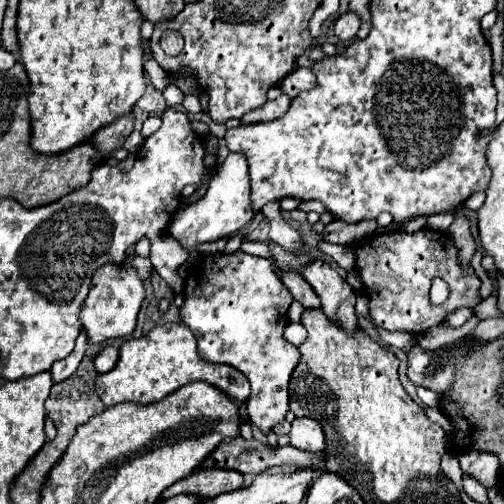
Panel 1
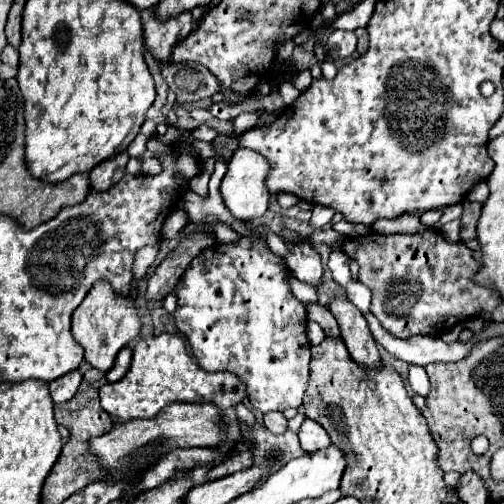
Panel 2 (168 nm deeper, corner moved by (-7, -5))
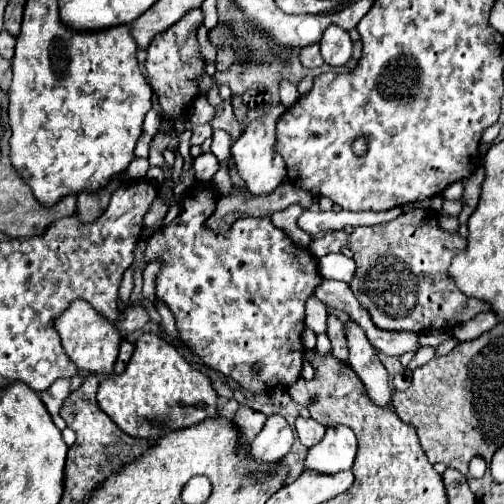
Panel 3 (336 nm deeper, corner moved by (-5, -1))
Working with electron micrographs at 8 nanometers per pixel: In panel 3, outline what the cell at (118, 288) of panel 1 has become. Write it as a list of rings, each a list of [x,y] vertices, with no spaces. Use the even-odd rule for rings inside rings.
[[[75,300],[55,322],[55,328],[61,336],[61,344],[69,360],[79,368],[89,374],[103,374],[109,376],[113,372],[113,364],[117,360],[119,352],[119,342],[121,336],[115,328],[115,324],[107,322],[101,314],[97,314],[87,302]]]

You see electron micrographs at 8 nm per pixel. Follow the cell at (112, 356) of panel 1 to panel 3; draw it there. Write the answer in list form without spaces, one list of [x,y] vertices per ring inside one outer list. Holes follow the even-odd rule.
[[[123,340],[121,342],[121,346],[119,346],[119,356],[117,356],[117,362],[115,362],[115,374],[121,374],[123,370],[125,370],[125,366],[127,366],[127,362],[129,362],[129,358],[131,358],[131,354],[133,354],[133,344],[131,342],[127,342],[127,340]]]

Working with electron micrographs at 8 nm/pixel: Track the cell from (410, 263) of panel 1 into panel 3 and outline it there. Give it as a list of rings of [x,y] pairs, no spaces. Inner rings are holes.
[[[413,208],[409,212],[403,212],[393,222],[385,222],[381,226],[367,226],[367,228],[355,228],[349,234],[349,244],[353,252],[353,260],[357,264],[351,290],[355,298],[365,306],[369,312],[373,324],[381,330],[389,332],[415,332],[421,334],[431,328],[453,328],[459,322],[467,322],[469,318],[475,318],[477,314],[489,310],[487,302],[481,302],[477,298],[467,298],[455,284],[453,278],[447,274],[447,268],[451,264],[453,254],[459,254],[465,248],[465,240],[455,232],[447,232],[439,226],[437,214],[431,210]]]

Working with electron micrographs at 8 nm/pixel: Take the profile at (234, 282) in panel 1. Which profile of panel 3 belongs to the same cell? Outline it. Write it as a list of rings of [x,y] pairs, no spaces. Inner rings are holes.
[[[197,182],[187,188],[179,216],[147,240],[143,250],[145,266],[157,260],[157,256],[161,262],[155,278],[155,296],[173,312],[181,340],[209,368],[235,380],[253,394],[287,388],[301,374],[305,354],[301,342],[301,330],[305,328],[305,302],[323,280],[317,270],[319,260],[307,248],[297,246],[283,230],[273,226],[267,216],[239,218],[223,234],[203,228],[203,222],[213,216],[217,200],[219,192],[211,184]],[[257,362],[261,368],[253,374]]]

